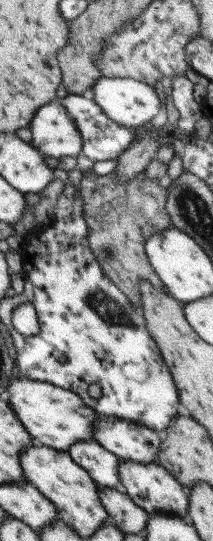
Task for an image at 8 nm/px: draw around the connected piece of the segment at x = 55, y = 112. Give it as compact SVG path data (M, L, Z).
M56 97L34 113L29 127L31 146L41 155L59 160L63 155L74 157L81 151L82 139L75 122Z

